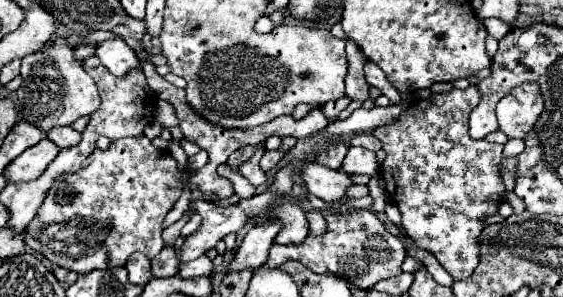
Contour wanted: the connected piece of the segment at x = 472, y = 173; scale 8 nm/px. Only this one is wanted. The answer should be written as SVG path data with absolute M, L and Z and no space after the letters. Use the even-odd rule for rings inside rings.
M469 86L467 90L453 88L445 94L431 94L425 100L417 100L409 106L395 124L379 126L373 130L385 150L385 160L381 162L381 176L385 180L385 190L391 202L401 212L401 228L407 232L415 244L433 254L439 264L455 278L465 280L479 264L479 234L485 228L483 220L497 214L499 204L505 196L505 186L499 174L499 162L503 144L491 144L487 140L473 140L467 132L469 114L479 104L479 90Z

